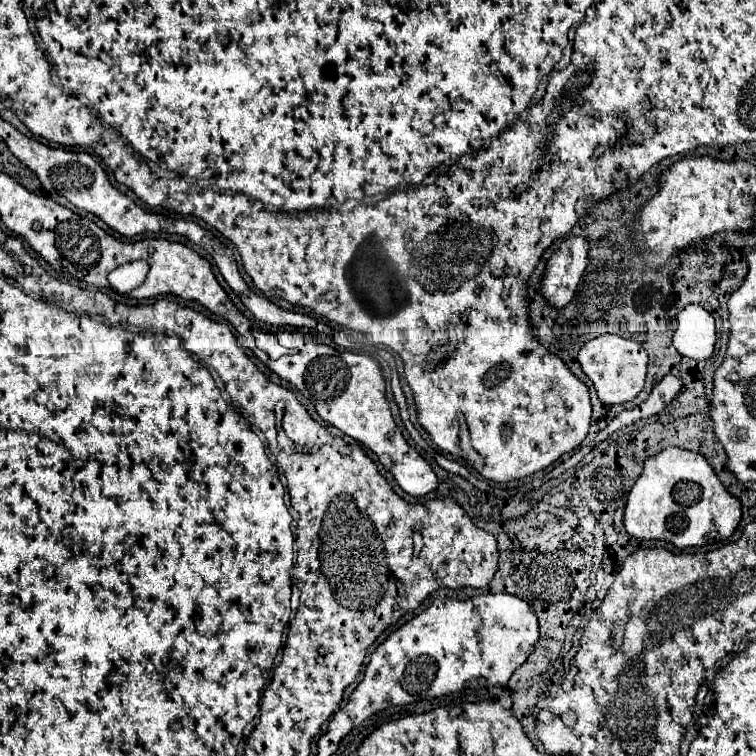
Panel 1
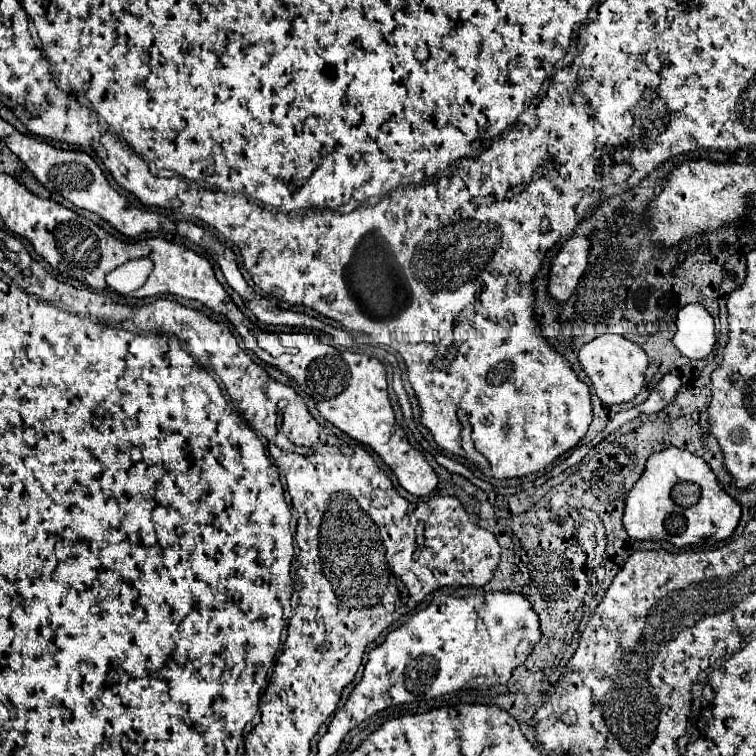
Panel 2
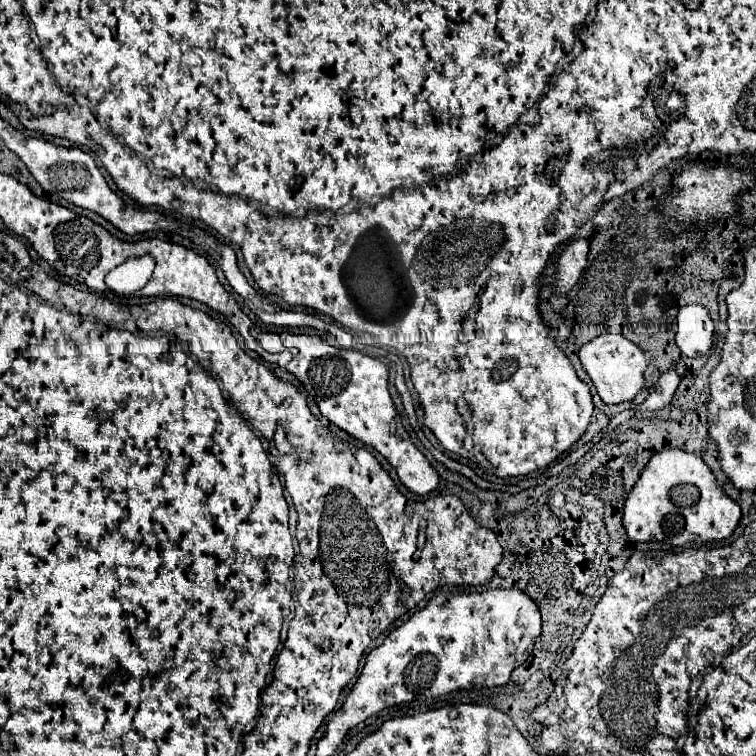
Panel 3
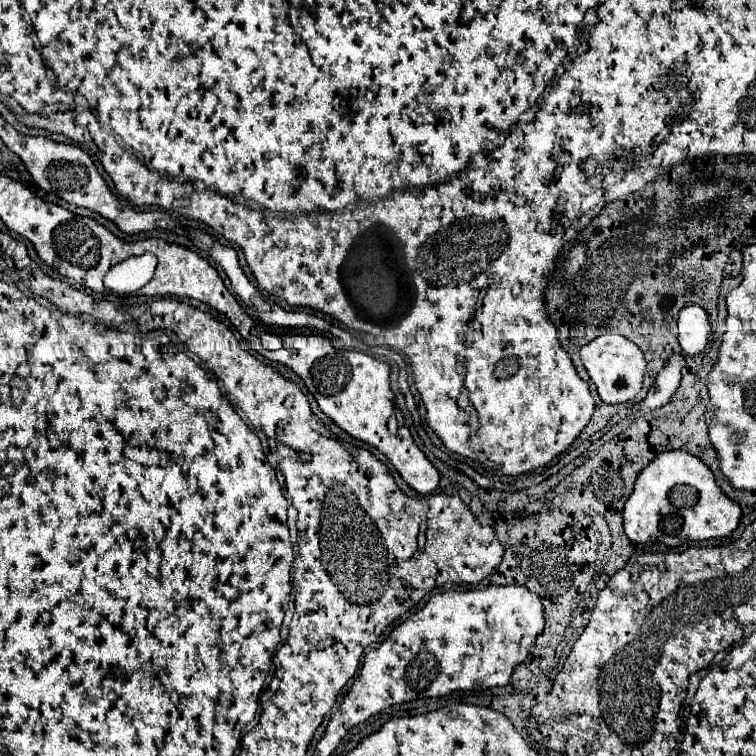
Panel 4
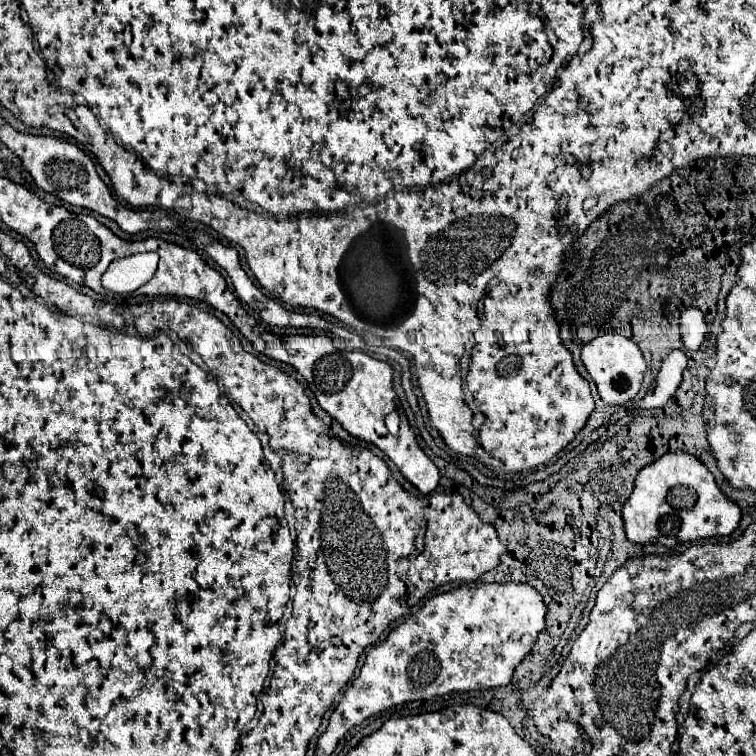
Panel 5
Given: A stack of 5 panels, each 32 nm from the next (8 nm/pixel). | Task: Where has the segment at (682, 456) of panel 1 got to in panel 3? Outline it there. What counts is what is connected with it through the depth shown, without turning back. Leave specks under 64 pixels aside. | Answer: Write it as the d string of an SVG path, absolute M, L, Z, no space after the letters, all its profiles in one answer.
M670 448L654 454L634 484L624 504L624 528L632 542L666 542L670 546L684 546L688 542L714 542L728 538L740 522L740 506L728 498L716 484L712 470L696 454Z

